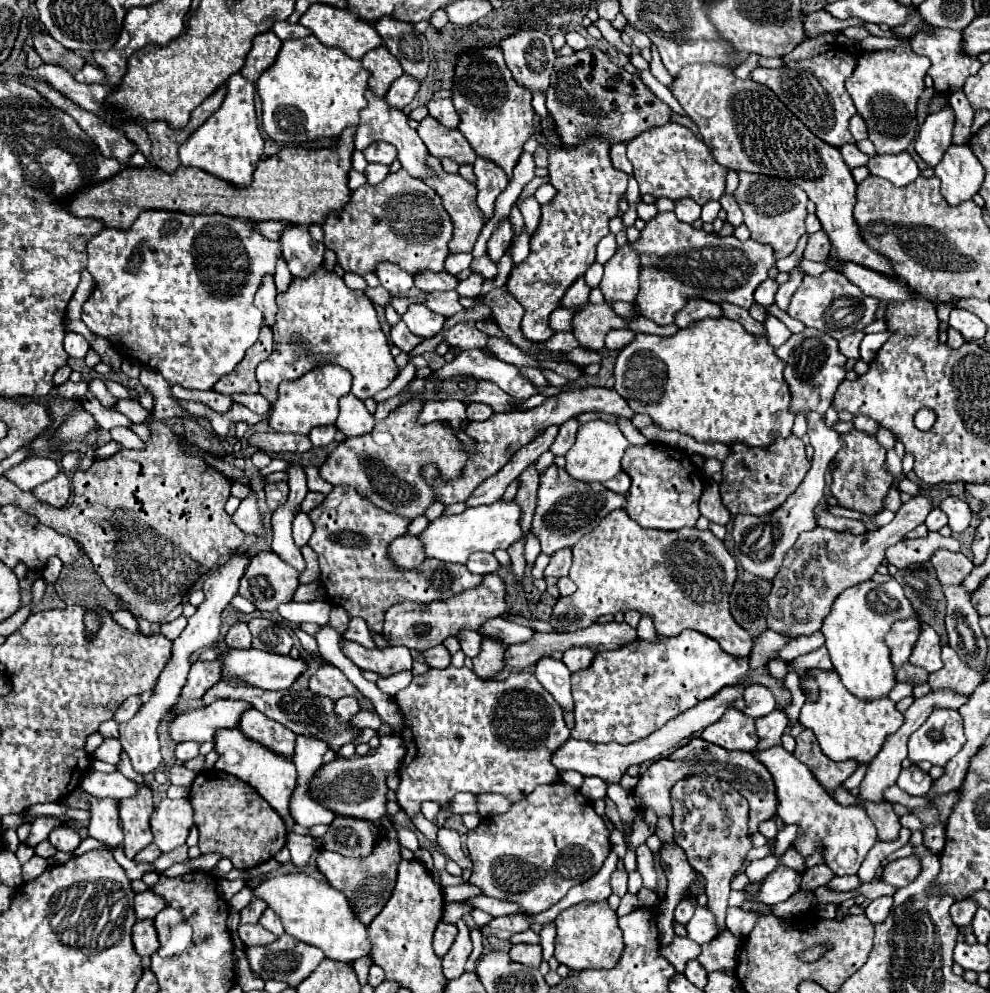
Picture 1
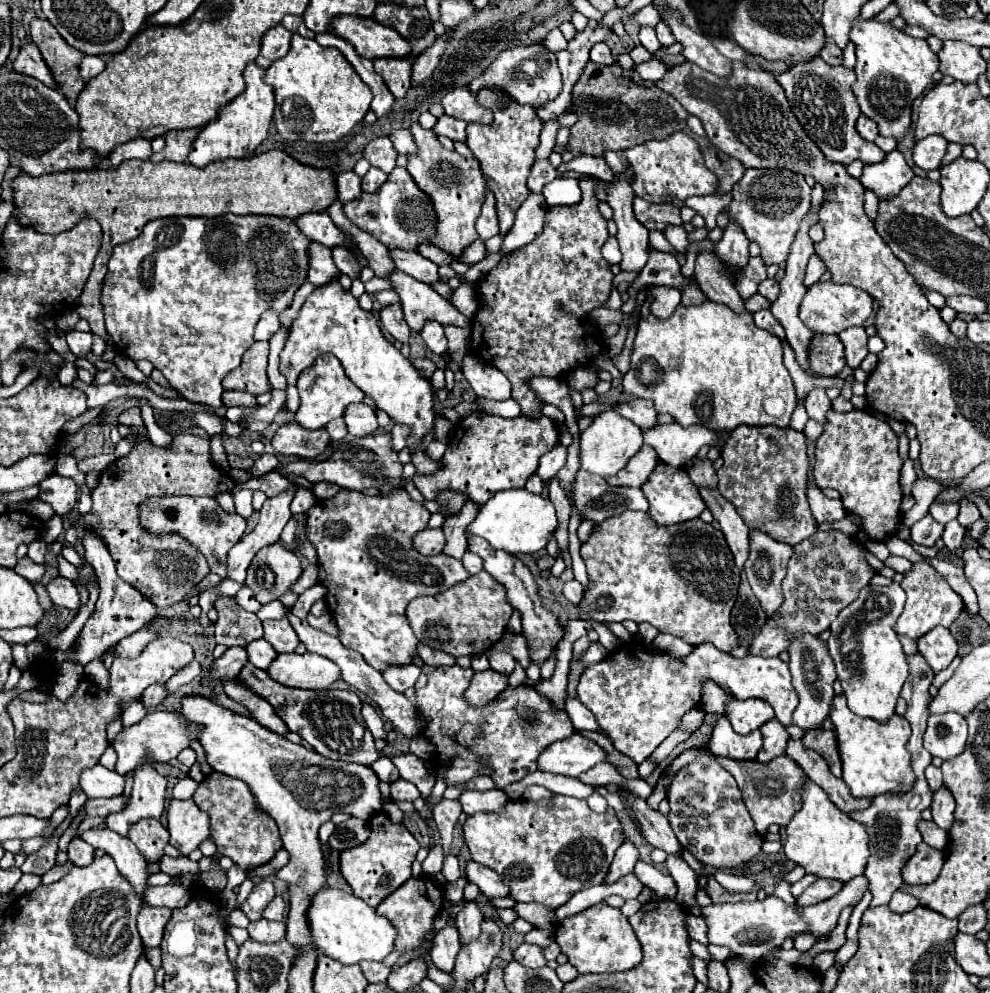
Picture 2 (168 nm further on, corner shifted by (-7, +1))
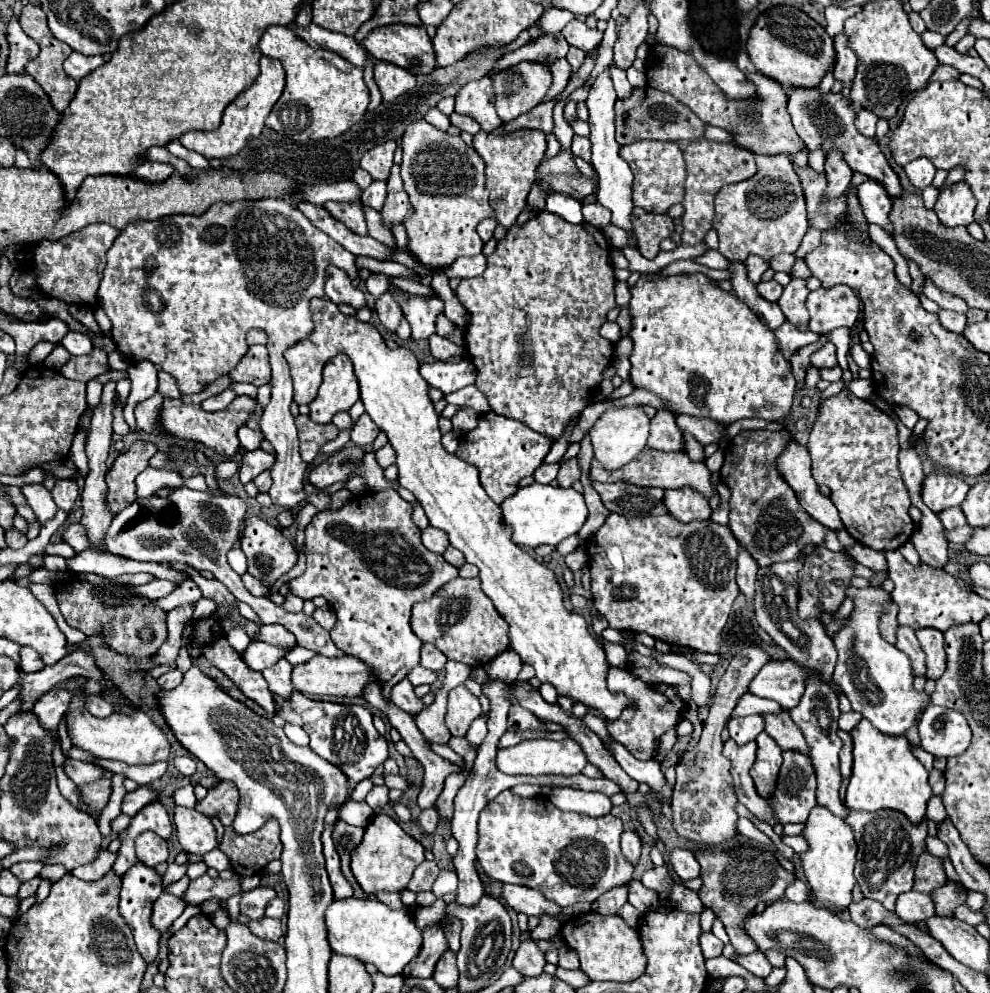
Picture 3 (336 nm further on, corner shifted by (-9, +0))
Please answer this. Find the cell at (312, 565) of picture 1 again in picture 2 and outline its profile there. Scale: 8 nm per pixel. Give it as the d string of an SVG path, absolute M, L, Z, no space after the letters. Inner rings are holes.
M308 564L306 570L302 572L302 576L296 580L292 592L296 594L302 594L304 590L308 590L310 586L314 586L318 582L318 564Z

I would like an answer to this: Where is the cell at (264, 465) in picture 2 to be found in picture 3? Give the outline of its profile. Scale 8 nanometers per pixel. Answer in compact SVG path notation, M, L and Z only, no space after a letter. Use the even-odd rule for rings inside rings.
M256 449L256 451L246 451L242 457L242 467L240 467L240 481L242 483L250 483L254 481L254 477L266 469L270 469L274 461L274 455L264 451L264 449Z

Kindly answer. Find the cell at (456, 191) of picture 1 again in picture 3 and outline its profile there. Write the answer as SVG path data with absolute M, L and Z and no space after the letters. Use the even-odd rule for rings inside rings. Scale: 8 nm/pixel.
M418 119L404 131L402 151L400 175L414 211L404 219L410 255L436 271L450 267L458 257L482 253L484 243L476 233L476 225L496 211L488 203L484 161L474 147L466 145L462 137L452 137L428 121Z

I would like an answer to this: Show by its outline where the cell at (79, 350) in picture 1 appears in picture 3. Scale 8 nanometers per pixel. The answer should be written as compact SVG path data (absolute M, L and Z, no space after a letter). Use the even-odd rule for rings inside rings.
M68 331L60 345L70 353L70 355L86 355L92 351L92 341L86 335L80 335L76 331Z

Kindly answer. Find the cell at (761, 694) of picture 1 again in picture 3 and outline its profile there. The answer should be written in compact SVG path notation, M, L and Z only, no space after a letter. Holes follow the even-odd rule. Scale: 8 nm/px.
M748 715L748 717L736 717L728 721L730 739L734 739L738 745L746 745L748 741L754 741L762 733L762 715Z

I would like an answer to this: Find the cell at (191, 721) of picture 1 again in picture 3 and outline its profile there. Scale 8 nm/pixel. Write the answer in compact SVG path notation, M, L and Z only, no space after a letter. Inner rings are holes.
M70 709L66 713L66 729L72 747L78 747L102 759L124 761L128 765L148 765L156 761L168 761L170 757L168 739L140 709L136 709L136 713L130 717L122 713L112 713L110 717L94 717L86 709Z

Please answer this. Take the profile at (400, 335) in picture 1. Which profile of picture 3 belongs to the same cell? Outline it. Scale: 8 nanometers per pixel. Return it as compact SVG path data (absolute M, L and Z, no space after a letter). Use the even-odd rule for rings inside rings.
M388 291L376 299L376 313L380 317L380 323L386 329L396 331L396 327L398 327L398 323L402 319L402 309L400 309L398 301Z

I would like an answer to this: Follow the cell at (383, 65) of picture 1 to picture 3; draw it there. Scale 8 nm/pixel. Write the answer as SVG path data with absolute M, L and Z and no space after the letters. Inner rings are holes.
M376 61L374 81L382 93L382 101L394 101L416 85L416 77L412 73L386 61Z

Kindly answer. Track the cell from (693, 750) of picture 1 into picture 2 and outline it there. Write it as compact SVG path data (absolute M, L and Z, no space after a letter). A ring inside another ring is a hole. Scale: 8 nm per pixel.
M688 748L686 752L682 752L680 756L676 756L670 766L666 768L666 776L672 780L680 768L688 766L690 762L698 760L700 756L710 756L712 760L716 760L720 766L724 766L738 782L738 788L742 790L746 808L750 810L750 816L754 818L754 826L758 830L758 834L766 834L770 824L780 824L786 826L790 822L790 816L798 810L800 804L800 790L802 790L802 768L790 760L786 754L784 756L776 756L770 762L758 762L758 760L734 760L734 758L724 758L724 756L716 756L714 752L708 752L706 748Z

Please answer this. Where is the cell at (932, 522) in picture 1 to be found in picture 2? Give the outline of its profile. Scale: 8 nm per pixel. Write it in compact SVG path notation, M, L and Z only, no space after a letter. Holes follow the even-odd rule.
M932 504L930 514L938 524L948 524L958 516L958 504Z

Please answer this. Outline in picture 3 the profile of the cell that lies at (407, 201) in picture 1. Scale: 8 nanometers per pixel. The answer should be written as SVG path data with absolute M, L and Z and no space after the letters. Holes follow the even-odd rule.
M392 165L386 185L388 185L388 197L386 197L386 203L380 215L382 215L384 225L390 227L394 223L402 223L404 217L408 217L408 213L412 211L412 207L408 205L408 195L404 193L398 165Z

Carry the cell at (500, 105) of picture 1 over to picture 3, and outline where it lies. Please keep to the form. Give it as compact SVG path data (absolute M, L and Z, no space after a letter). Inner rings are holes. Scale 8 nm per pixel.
M496 129L492 133L480 131L474 135L474 149L486 163L486 189L490 193L490 205L498 213L498 223L512 227L518 215L526 209L526 199L536 183L536 167L546 153L546 135L542 131L520 129L514 133L504 133Z

